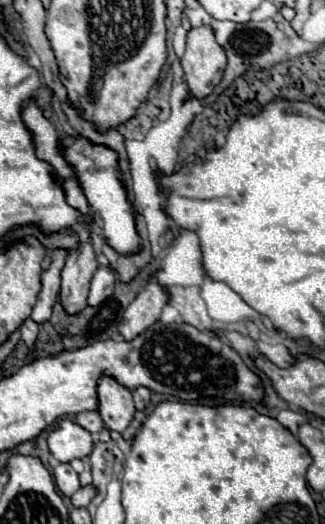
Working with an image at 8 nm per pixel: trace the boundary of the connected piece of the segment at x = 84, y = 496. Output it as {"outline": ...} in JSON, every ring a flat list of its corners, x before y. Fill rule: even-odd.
{"outline":[[85,485,85,487,79,487,79,491,75,491,71,495,71,501,75,507,87,507,89,501,97,495,97,489,93,489,93,485]]}

